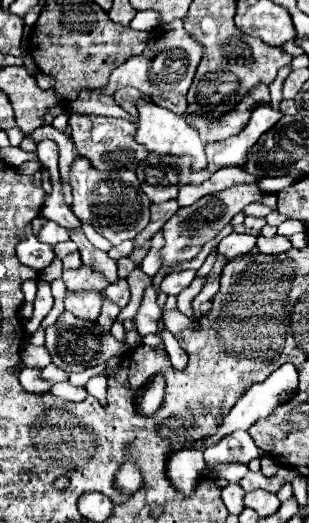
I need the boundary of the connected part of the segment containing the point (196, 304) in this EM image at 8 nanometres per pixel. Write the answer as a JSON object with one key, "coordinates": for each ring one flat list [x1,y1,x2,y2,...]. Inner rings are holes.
{"coordinates":[[219,256,217,262,215,262,215,266,213,266,213,270,211,270,211,274,209,274,209,280,205,282,205,288,193,298,191,308,193,308,195,320,199,320,199,318,203,316,203,314,201,314,201,304,207,302,207,300,213,300,213,296,217,294,217,290,219,290,219,276,221,276,223,266,225,266,225,260,223,260,223,256]]}

